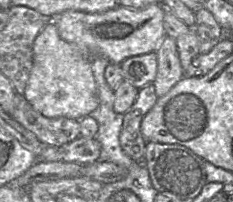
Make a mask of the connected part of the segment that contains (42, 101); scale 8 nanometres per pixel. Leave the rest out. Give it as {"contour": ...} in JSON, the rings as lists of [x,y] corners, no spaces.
{"contour":[[[54,19],[44,26],[34,40],[33,65],[23,96],[37,112],[47,118],[81,120],[99,105],[92,57],[78,46],[63,40]]]}

